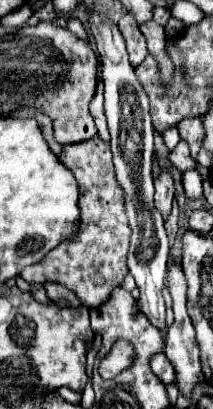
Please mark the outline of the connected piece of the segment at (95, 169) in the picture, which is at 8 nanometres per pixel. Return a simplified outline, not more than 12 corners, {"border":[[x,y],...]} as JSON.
{"border":[[109,142],[65,144],[79,232],[21,276],[101,306],[127,274],[131,226]]}

